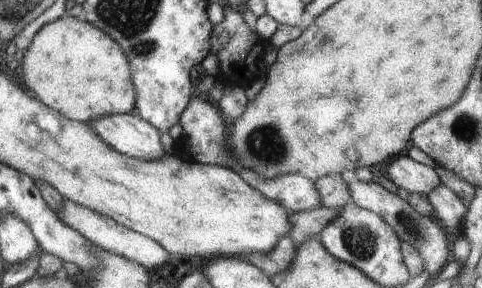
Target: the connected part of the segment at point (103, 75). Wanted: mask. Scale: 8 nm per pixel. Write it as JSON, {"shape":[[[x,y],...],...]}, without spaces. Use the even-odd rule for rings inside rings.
{"shape":[[[65,16],[47,27],[41,28],[40,33],[32,40],[32,44],[23,51],[23,84],[49,104],[49,108],[57,108],[57,112],[65,112],[71,120],[79,123],[88,123],[97,118],[113,114],[131,113],[135,108],[135,82],[131,62],[125,58],[125,52],[119,44],[101,32],[96,25],[89,24],[82,17]]]}

